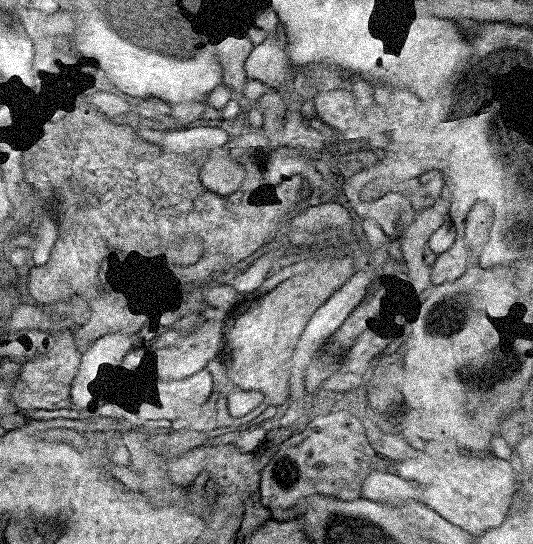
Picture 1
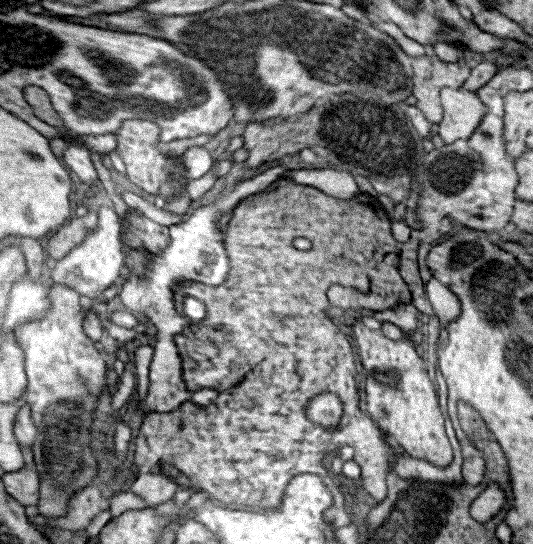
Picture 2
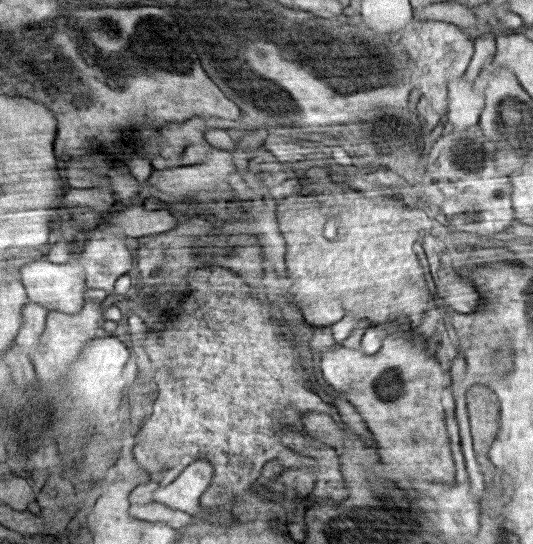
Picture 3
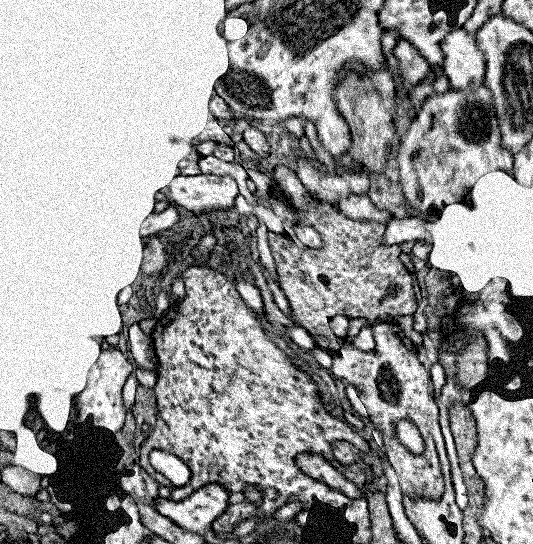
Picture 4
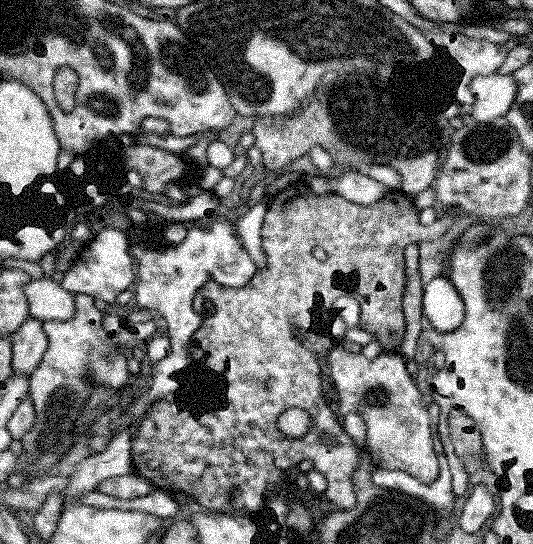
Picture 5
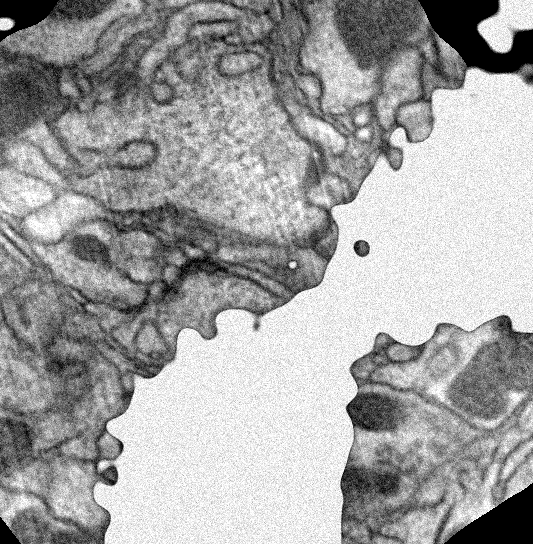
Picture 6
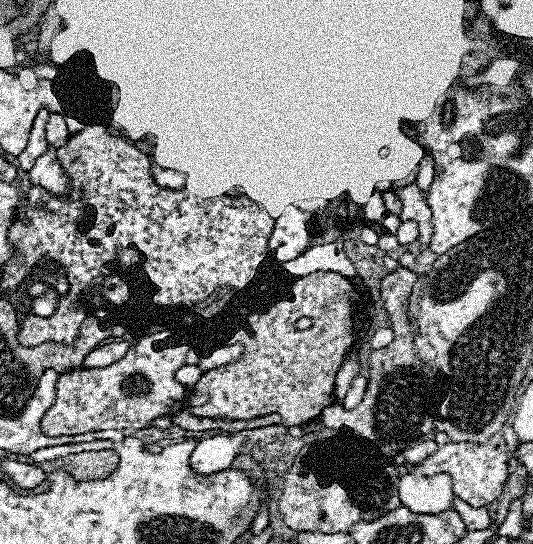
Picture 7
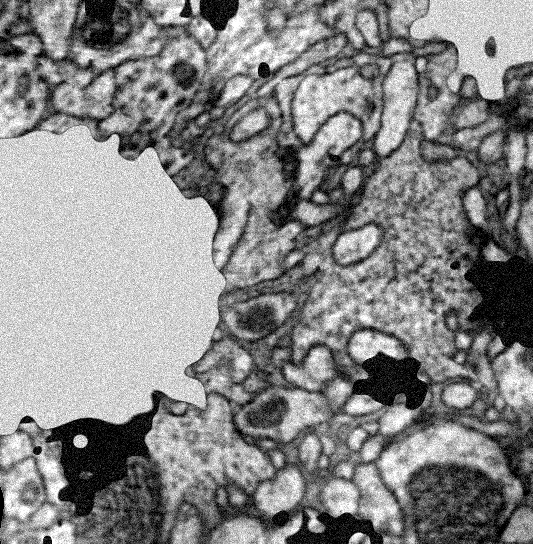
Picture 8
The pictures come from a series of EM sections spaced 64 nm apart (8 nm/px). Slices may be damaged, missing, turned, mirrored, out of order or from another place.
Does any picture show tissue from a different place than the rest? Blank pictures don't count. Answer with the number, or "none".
none

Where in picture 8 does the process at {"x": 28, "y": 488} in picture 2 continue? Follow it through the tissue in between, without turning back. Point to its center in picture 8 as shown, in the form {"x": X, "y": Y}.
{"x": 523, "y": 529}

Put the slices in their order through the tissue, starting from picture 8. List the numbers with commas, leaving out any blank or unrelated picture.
8, 1, 6, 4, 3, 7, 5, 2

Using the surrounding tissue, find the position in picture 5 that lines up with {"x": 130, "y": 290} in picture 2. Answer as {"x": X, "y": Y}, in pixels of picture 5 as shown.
{"x": 146, "y": 290}

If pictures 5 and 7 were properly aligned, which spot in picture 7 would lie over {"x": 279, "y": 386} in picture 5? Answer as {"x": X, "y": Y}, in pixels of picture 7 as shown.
{"x": 160, "y": 276}

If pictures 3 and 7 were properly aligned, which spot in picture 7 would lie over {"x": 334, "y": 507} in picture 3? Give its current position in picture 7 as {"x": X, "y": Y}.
{"x": 9, "y": 330}

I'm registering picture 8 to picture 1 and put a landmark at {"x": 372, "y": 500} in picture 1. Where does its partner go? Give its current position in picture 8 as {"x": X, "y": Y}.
{"x": 103, "y": 71}

